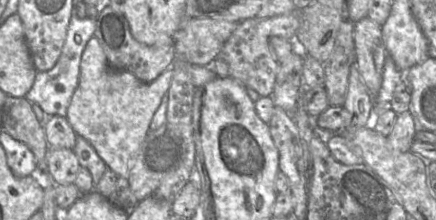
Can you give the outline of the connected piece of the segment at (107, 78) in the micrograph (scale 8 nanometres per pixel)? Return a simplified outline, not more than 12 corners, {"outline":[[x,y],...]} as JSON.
{"outline":[[87,43],[66,118],[128,178],[168,93]]}

